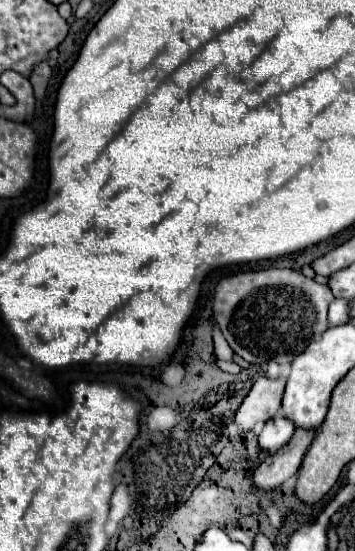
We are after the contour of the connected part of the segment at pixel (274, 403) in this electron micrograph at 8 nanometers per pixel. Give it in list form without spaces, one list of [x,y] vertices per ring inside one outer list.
[[[265,376],[253,382],[253,388],[239,406],[235,420],[241,430],[257,430],[263,422],[273,418],[281,408],[285,378],[269,380]]]

